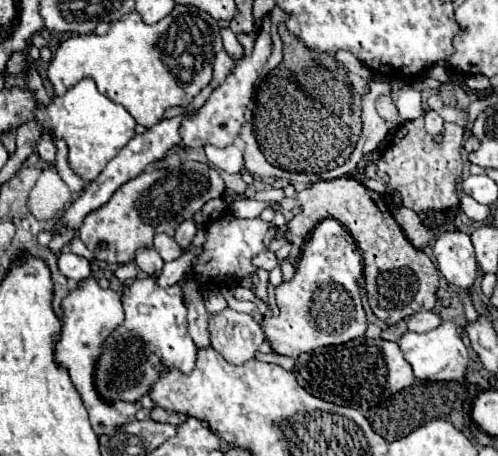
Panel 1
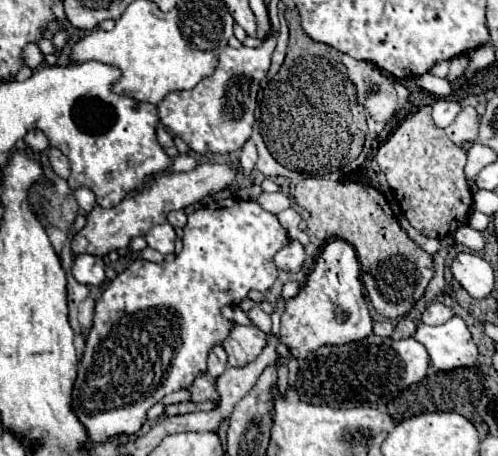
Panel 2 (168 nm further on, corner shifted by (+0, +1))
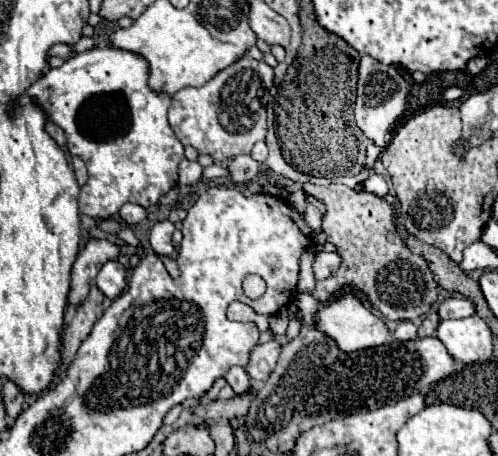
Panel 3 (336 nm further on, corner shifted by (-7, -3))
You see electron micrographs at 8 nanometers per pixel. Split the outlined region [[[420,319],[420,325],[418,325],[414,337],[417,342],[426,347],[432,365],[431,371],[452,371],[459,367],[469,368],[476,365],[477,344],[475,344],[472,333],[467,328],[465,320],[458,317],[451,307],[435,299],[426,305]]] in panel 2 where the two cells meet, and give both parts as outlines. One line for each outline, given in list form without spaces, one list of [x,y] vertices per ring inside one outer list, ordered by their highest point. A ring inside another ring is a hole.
[[[438,299],[433,300],[431,303],[426,305],[426,309],[420,317],[420,322],[423,322],[426,325],[441,325],[446,321],[449,321],[453,315],[456,313],[445,305],[445,303],[440,302]]]
[[[457,314],[441,325],[420,322],[414,337],[426,347],[432,365],[431,371],[452,371],[476,365],[477,344],[465,320]]]

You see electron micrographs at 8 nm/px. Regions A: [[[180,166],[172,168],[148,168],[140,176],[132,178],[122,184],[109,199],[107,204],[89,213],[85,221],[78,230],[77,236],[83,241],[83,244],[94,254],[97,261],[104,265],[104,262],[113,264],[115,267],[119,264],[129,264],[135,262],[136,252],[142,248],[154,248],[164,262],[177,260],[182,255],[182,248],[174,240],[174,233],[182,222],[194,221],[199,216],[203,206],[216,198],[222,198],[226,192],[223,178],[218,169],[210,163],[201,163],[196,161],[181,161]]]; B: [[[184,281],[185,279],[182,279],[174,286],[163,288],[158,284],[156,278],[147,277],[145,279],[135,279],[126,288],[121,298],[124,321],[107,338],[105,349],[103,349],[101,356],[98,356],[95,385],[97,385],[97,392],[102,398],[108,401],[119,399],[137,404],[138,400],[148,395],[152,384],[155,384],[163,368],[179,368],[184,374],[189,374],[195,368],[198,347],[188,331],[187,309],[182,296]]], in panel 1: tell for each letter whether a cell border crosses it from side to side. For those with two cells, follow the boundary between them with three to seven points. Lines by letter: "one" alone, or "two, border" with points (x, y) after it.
A: two, border (173, 237), (163, 232), (159, 233), (153, 239), (154, 247)
B: one

